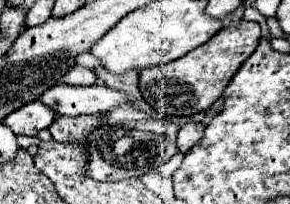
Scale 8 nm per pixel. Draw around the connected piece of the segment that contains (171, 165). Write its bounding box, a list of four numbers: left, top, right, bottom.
[160,152,184,177]

